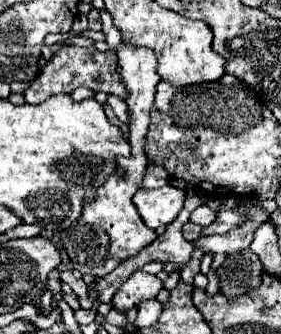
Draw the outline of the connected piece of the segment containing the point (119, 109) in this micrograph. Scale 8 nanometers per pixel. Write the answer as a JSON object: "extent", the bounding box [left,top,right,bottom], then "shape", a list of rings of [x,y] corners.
{"extent":[108,96,130,124],"shape":[[[108,96],[108,104],[114,108],[114,114],[120,116],[120,120],[126,124],[130,118],[128,118],[128,108],[126,108],[126,102],[116,98],[116,96]]]}

